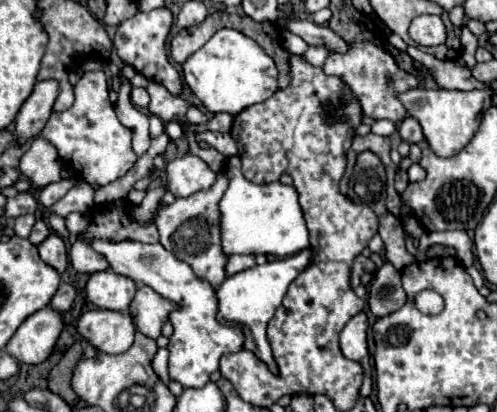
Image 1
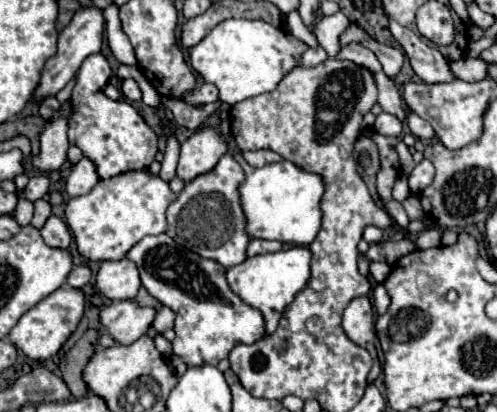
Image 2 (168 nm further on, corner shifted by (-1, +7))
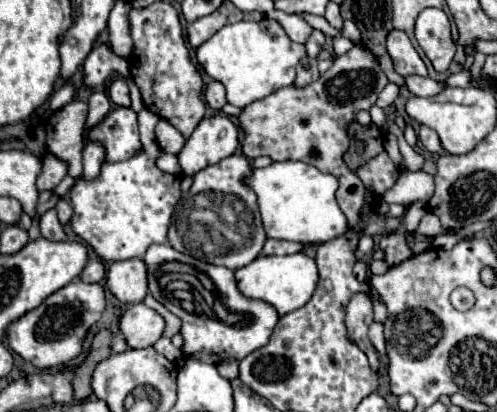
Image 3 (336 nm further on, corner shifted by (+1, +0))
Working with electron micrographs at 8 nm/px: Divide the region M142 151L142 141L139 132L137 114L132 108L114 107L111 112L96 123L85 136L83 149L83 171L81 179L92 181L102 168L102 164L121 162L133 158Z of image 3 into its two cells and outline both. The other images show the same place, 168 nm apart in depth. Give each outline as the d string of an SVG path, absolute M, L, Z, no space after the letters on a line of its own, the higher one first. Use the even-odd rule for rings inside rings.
M114 107L111 112L96 123L85 136L85 143L94 142L102 146L105 154L105 163L113 164L133 158L142 151L142 141L139 132L137 114L132 108Z
M94 142L85 143L83 149L83 171L81 179L92 181L97 176L105 164L105 154L102 146Z

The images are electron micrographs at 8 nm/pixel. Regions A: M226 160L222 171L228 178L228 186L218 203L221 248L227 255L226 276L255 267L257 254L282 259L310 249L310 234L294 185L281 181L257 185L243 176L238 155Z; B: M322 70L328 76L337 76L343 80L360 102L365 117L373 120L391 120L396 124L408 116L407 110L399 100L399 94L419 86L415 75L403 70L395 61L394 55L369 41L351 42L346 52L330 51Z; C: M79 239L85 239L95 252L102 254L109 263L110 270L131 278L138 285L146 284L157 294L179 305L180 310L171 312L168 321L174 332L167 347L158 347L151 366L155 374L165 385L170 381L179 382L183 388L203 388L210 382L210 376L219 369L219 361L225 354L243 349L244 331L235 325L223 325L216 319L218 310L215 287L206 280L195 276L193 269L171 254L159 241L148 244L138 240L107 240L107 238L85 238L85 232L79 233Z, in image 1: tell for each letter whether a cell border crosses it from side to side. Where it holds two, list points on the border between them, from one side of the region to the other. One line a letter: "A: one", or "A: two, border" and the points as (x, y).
A: two, border (254, 256), (251, 254), (231, 254), (227, 257)
B: one
C: two, border (166, 347), (168, 354), (167, 373), (170, 380)

